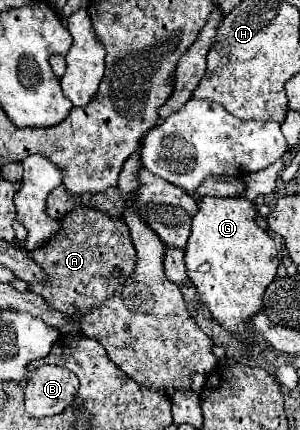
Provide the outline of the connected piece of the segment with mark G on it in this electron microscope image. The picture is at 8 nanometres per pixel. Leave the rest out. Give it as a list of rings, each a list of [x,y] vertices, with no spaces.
[[[203,197],[185,247],[189,279],[211,309],[213,319],[247,341],[253,335],[245,331],[245,323],[263,307],[265,287],[275,279],[279,265],[275,241],[255,223],[257,213],[257,207],[245,197]]]

